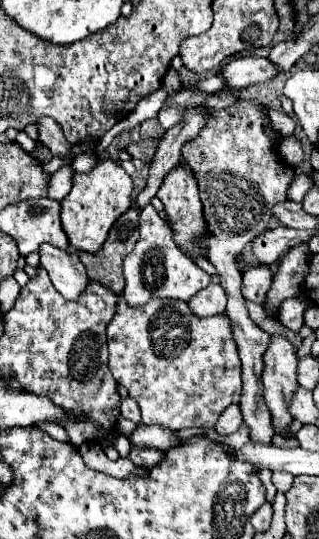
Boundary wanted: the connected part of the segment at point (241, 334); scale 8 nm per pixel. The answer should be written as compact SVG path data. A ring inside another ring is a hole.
M238 100L234 106L226 108L226 110L216 110L208 116L208 124L200 130L200 134L196 136L196 140L188 142L182 148L184 154L184 162L196 172L196 180L200 186L200 198L204 204L204 216L208 222L208 228L212 232L212 236L204 242L206 252L208 252L208 260L216 266L218 274L220 274L220 286L226 290L228 296L228 306L226 306L226 316L232 320L232 332L234 332L234 340L238 344L238 354L242 360L242 398L240 398L240 410L244 416L246 426L250 426L250 440L258 442L258 444L270 444L272 436L274 436L274 428L270 422L270 410L264 404L262 398L262 354L266 352L266 346L270 344L270 334L266 334L264 330L260 330L252 318L248 316L248 310L244 306L244 296L240 292L242 288L242 274L236 268L236 258L238 254L244 250L244 246L254 240L256 236L260 236L266 228L268 222L272 218L270 208L278 202L286 200L286 190L290 186L290 182L294 180L294 168L290 168L288 164L284 164L280 160L280 156L274 150L272 140L264 134L262 122L266 120L266 116L262 114L262 106L258 102L252 100Z

